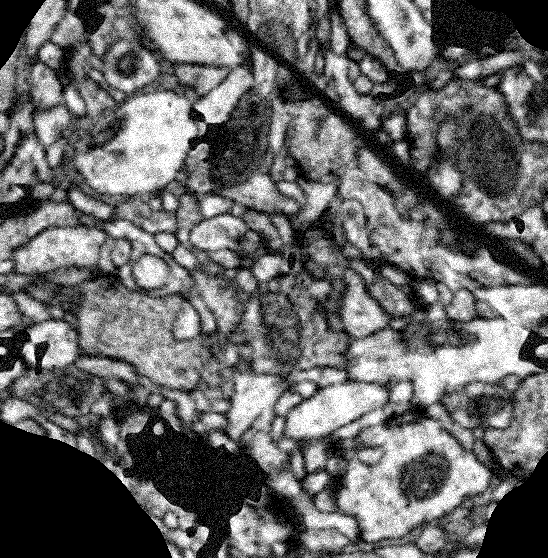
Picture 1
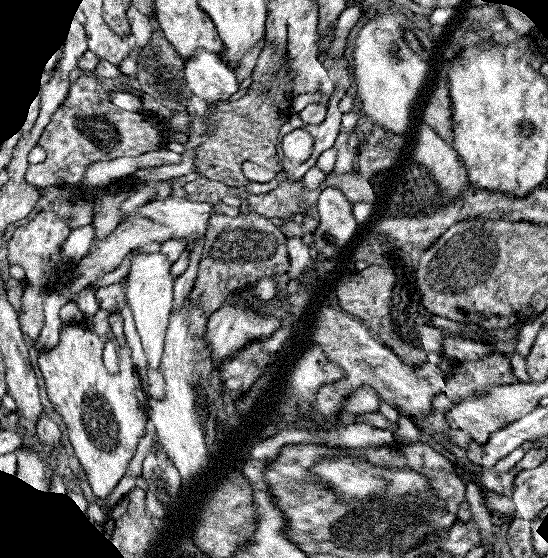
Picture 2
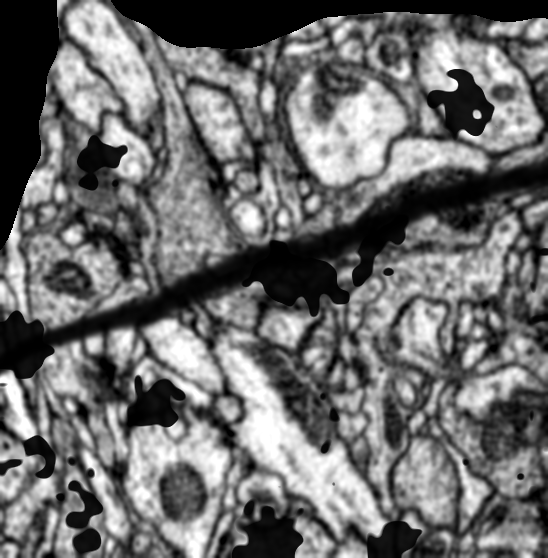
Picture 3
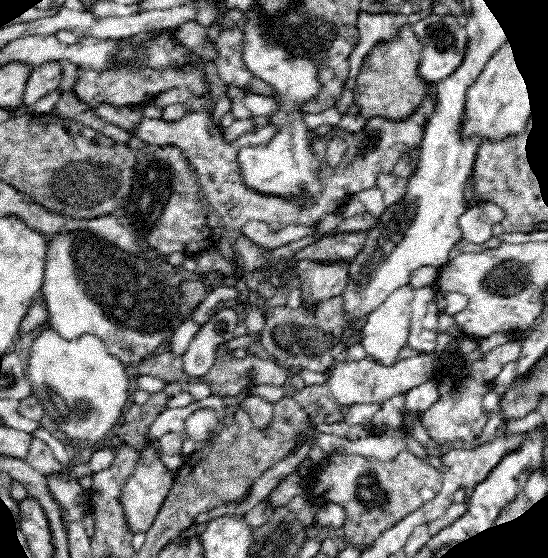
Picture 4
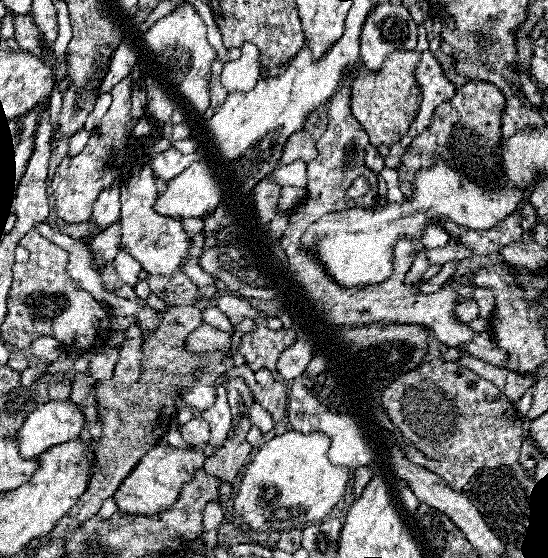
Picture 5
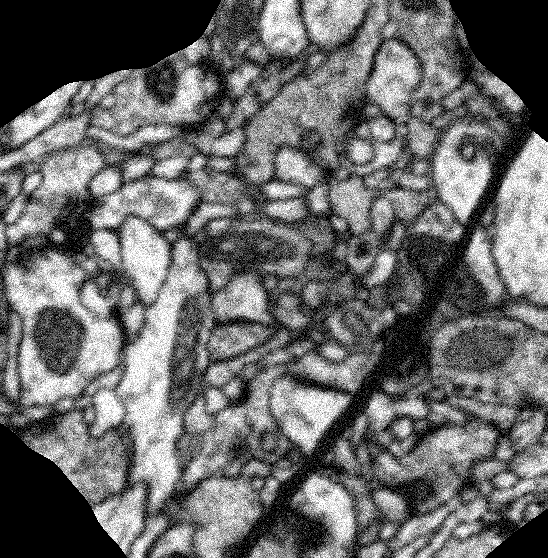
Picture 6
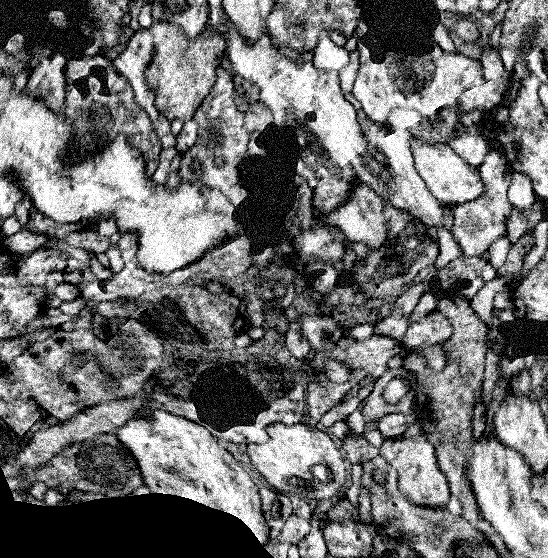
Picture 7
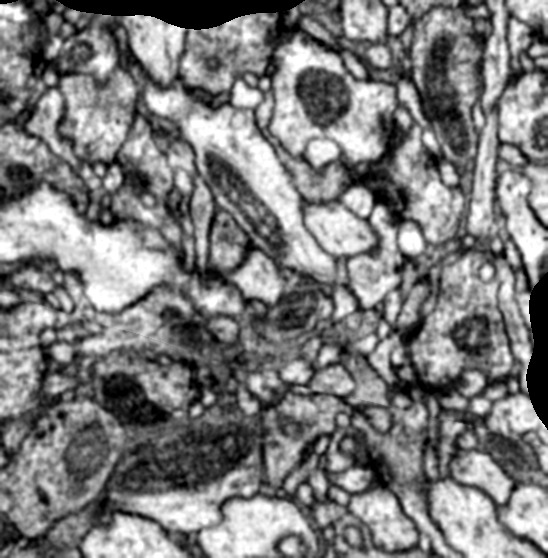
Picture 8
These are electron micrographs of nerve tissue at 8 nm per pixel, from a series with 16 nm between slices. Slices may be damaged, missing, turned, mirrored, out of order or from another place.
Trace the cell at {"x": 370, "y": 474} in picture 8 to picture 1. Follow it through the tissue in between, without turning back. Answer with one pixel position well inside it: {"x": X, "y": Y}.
{"x": 120, "y": 254}

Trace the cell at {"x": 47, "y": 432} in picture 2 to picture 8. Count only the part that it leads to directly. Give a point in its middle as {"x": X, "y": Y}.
{"x": 379, "y": 56}

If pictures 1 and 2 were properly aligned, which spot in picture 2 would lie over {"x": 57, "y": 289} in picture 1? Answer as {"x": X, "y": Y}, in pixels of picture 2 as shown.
{"x": 270, "y": 73}

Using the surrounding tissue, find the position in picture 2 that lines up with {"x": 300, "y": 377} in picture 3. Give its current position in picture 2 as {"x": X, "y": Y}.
{"x": 211, "y": 387}

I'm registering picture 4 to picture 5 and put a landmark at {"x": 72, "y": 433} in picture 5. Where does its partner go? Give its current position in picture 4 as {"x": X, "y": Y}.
{"x": 209, "y": 536}

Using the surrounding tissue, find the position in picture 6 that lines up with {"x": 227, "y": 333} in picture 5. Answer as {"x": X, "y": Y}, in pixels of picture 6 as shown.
{"x": 308, "y": 185}

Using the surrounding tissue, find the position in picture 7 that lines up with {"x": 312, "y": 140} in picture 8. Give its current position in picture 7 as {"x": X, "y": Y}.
{"x": 394, "y": 108}

